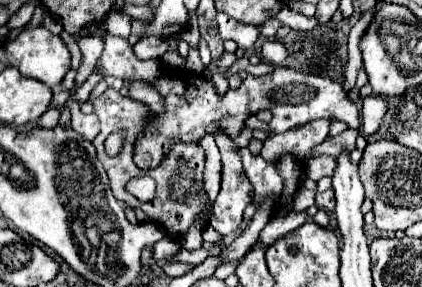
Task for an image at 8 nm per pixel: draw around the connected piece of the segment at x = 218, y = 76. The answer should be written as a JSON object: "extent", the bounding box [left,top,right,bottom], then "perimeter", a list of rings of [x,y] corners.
{"extent":[205,52,237,95],"perimeter":[[[223,52],[223,56],[219,56],[217,60],[211,60],[211,64],[205,68],[207,74],[211,76],[211,80],[217,88],[219,95],[225,94],[229,90],[229,84],[227,78],[225,78],[225,72],[235,64],[237,56],[235,54],[229,54],[229,52]]]}

